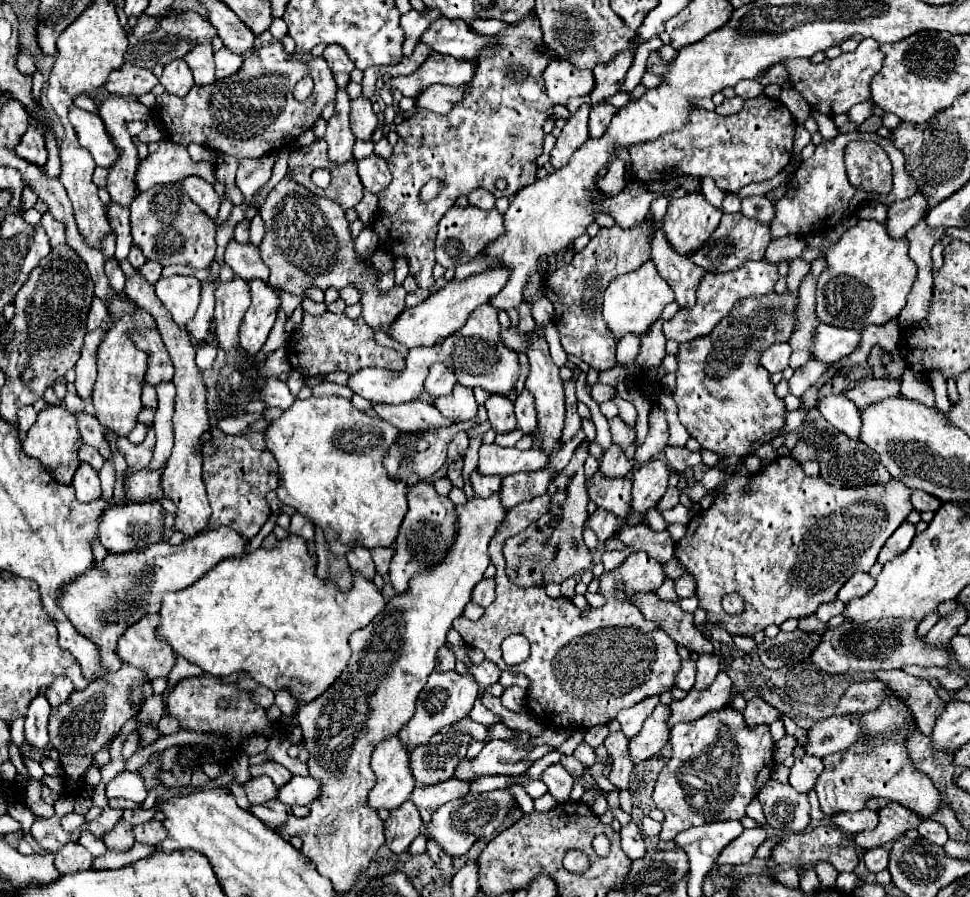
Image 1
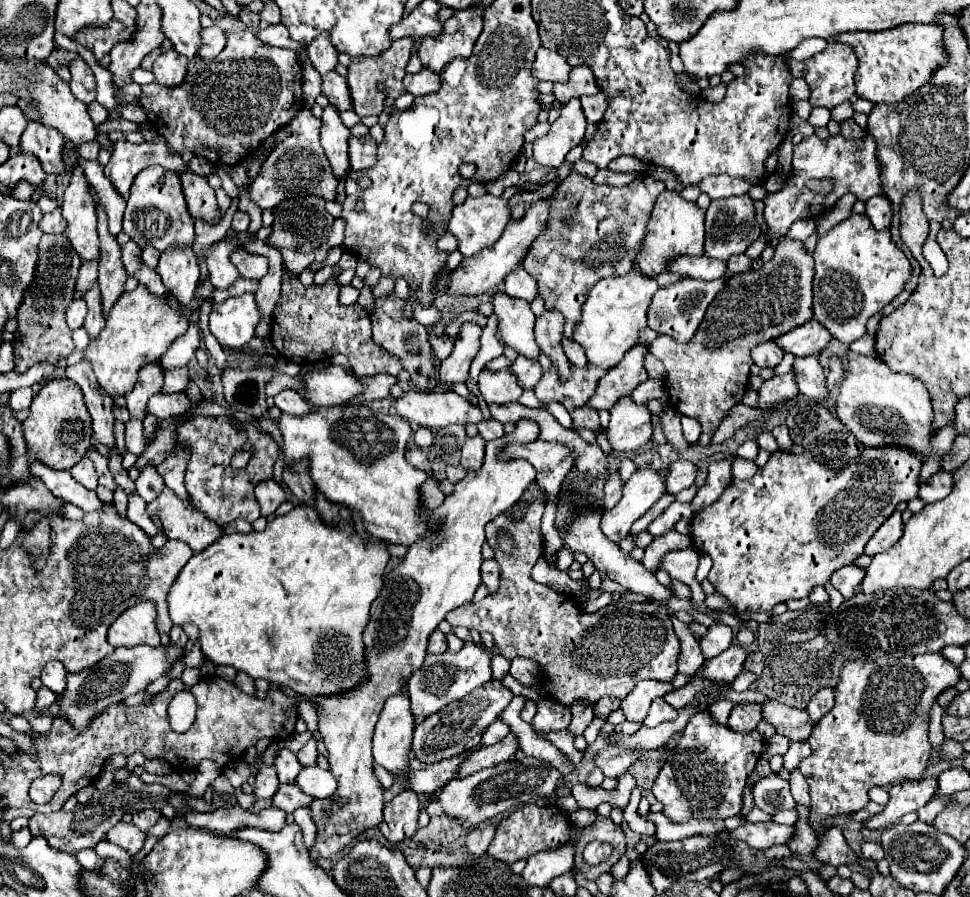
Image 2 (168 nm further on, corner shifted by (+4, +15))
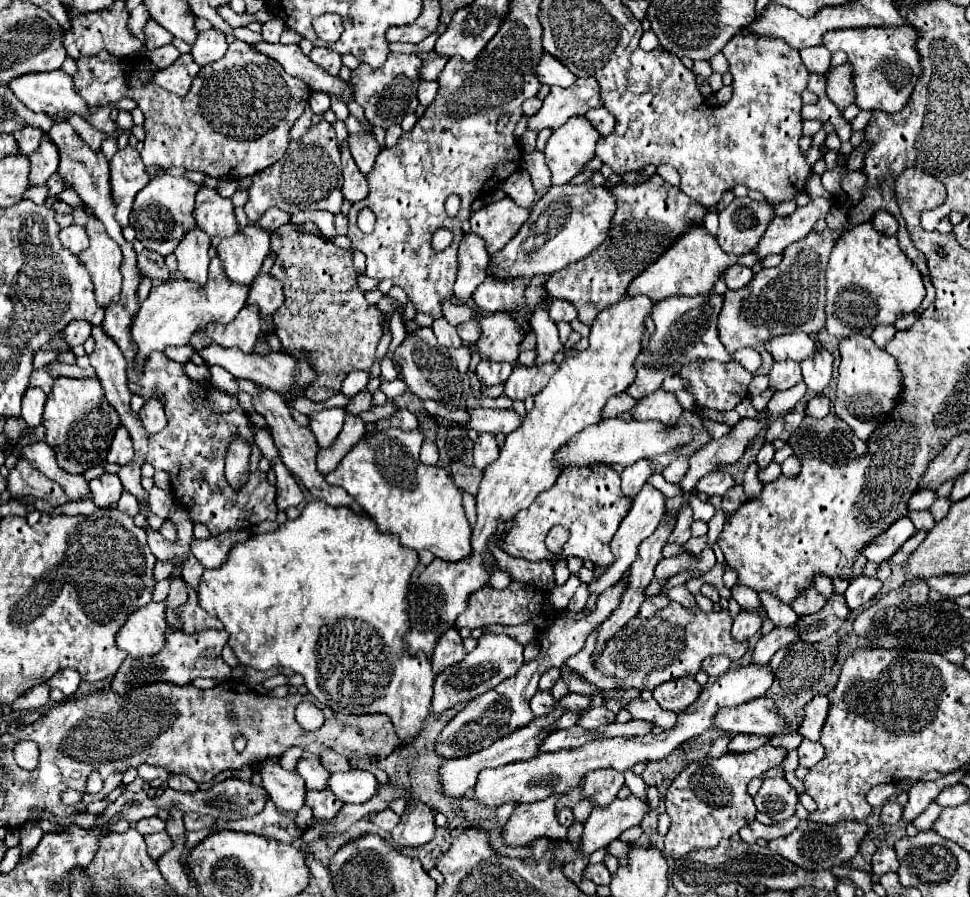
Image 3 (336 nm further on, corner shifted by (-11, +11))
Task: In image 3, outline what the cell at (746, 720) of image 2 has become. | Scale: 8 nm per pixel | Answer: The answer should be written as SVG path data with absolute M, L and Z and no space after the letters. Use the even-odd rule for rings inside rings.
M733 736L727 752L751 752L769 742L769 736Z

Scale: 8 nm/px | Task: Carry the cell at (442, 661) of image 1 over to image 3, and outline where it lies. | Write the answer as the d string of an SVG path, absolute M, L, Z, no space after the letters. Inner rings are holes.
M449 628L449 630L441 636L439 644L437 644L435 650L433 650L433 656L431 656L433 672L439 674L441 670L445 670L445 668L449 668L449 666L459 664L459 662L465 658L465 654L467 654L467 652L465 652L465 648L463 648L463 640L461 640L459 632L453 630L453 628Z

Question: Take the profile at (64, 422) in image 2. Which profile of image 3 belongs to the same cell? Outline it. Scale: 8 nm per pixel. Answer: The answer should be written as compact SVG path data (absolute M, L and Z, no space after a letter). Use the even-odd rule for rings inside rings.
M59 376L47 396L43 426L45 442L55 450L57 464L69 474L83 474L87 468L105 462L109 444L121 420L113 406L107 404L105 392L97 378L65 378Z

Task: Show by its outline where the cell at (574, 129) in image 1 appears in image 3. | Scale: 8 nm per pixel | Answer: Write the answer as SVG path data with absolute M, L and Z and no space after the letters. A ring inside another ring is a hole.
M583 116L567 120L553 132L545 148L545 160L553 174L553 184L569 184L583 166L595 158L595 144L599 132L587 124Z

